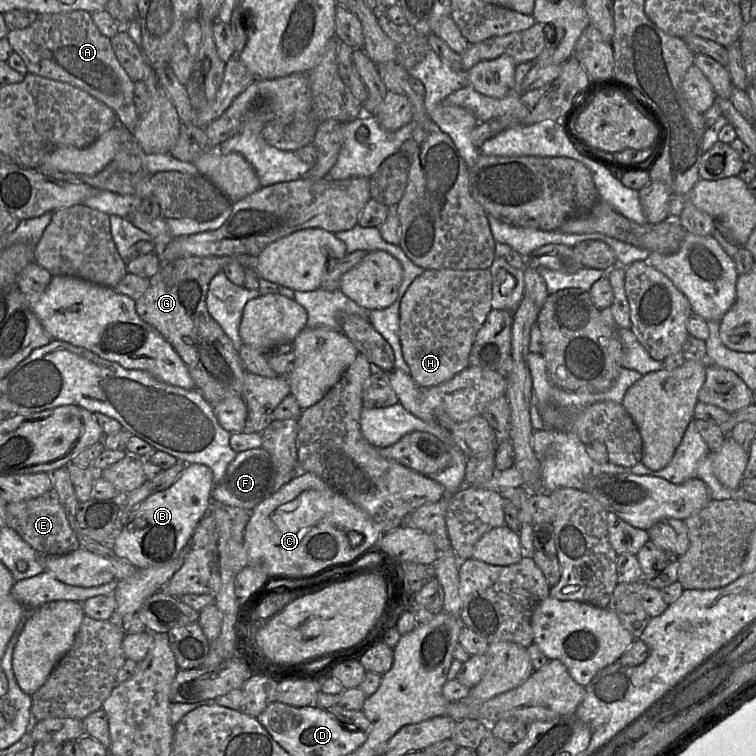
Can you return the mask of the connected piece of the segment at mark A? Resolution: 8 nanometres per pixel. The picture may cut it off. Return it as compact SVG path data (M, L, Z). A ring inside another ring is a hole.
M75 10L70 12L61 12L61 13L50 13L50 14L38 14L35 21L23 29L17 29L17 30L9 30L6 39L10 43L13 51L17 53L21 58L24 60L25 65L28 69L29 73L42 76L45 78L49 78L52 80L57 80L61 82L65 82L68 84L71 84L75 87L78 87L84 91L86 91L88 94L93 96L94 98L98 99L99 101L106 104L108 107L110 107L116 115L117 121L120 126L124 127L126 130L133 132L136 125L138 124L141 117L139 117L136 113L134 102L133 102L133 85L134 82L130 79L130 77L127 75L127 73L122 68L121 64L119 63L117 57L115 56L115 53L112 49L110 39L102 35L96 25L94 24L91 13L87 11L82 10Z

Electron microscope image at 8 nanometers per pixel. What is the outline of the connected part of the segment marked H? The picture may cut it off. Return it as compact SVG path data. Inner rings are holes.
M489 269L425 270L400 303L400 341L410 376L422 388L440 385L469 367L475 337L493 310Z

